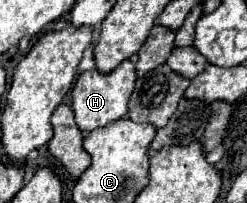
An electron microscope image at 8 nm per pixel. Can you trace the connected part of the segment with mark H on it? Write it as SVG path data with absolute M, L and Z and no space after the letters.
M124 60L118 68L114 68L108 74L96 68L82 72L72 90L72 108L74 108L74 118L78 128L82 128L82 132L92 132L118 118L124 118L128 112L128 102L130 102L134 84L136 84L136 66L132 60Z

